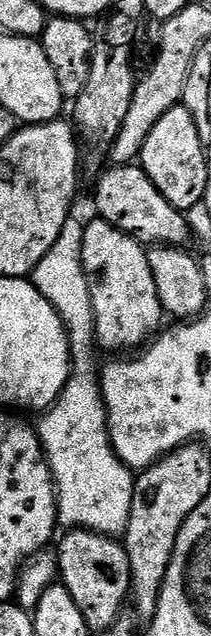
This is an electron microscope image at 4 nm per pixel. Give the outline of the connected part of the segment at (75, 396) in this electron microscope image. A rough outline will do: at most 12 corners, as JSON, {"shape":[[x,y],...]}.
{"shape":[[68,218],[33,272],[71,346],[37,423],[57,515],[126,536],[136,476],[95,372],[95,310]]}

